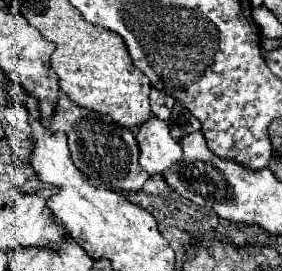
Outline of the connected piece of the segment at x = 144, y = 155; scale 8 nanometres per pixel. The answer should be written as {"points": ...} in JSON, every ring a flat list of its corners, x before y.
{"points":[[151,116,143,122,137,132,135,140,139,144,139,162,145,172,163,174,173,162,181,160,181,146,177,140,171,138,167,122]]}

